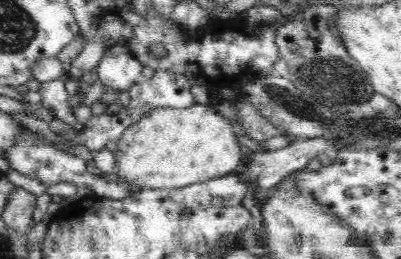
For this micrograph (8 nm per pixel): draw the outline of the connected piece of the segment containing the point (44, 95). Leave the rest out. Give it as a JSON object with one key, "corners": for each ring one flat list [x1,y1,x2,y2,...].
{"corners":[[57,78,54,81,40,83,39,89,42,107,54,111,54,117,71,125,74,135,80,134,84,130,84,125,77,121,73,114,73,109,68,103,71,97,65,89,65,83]]}

